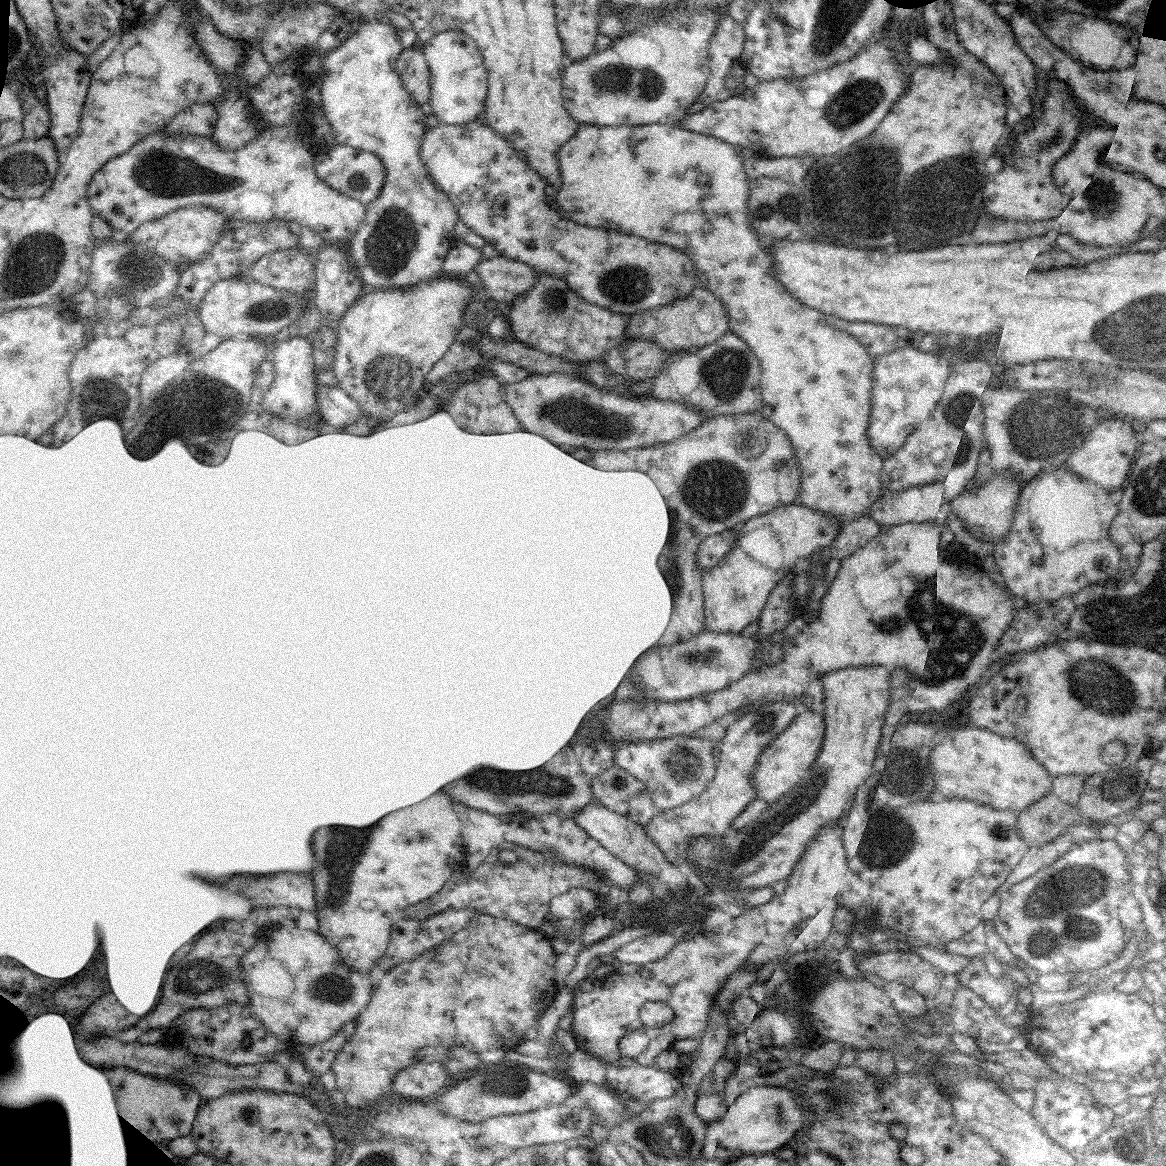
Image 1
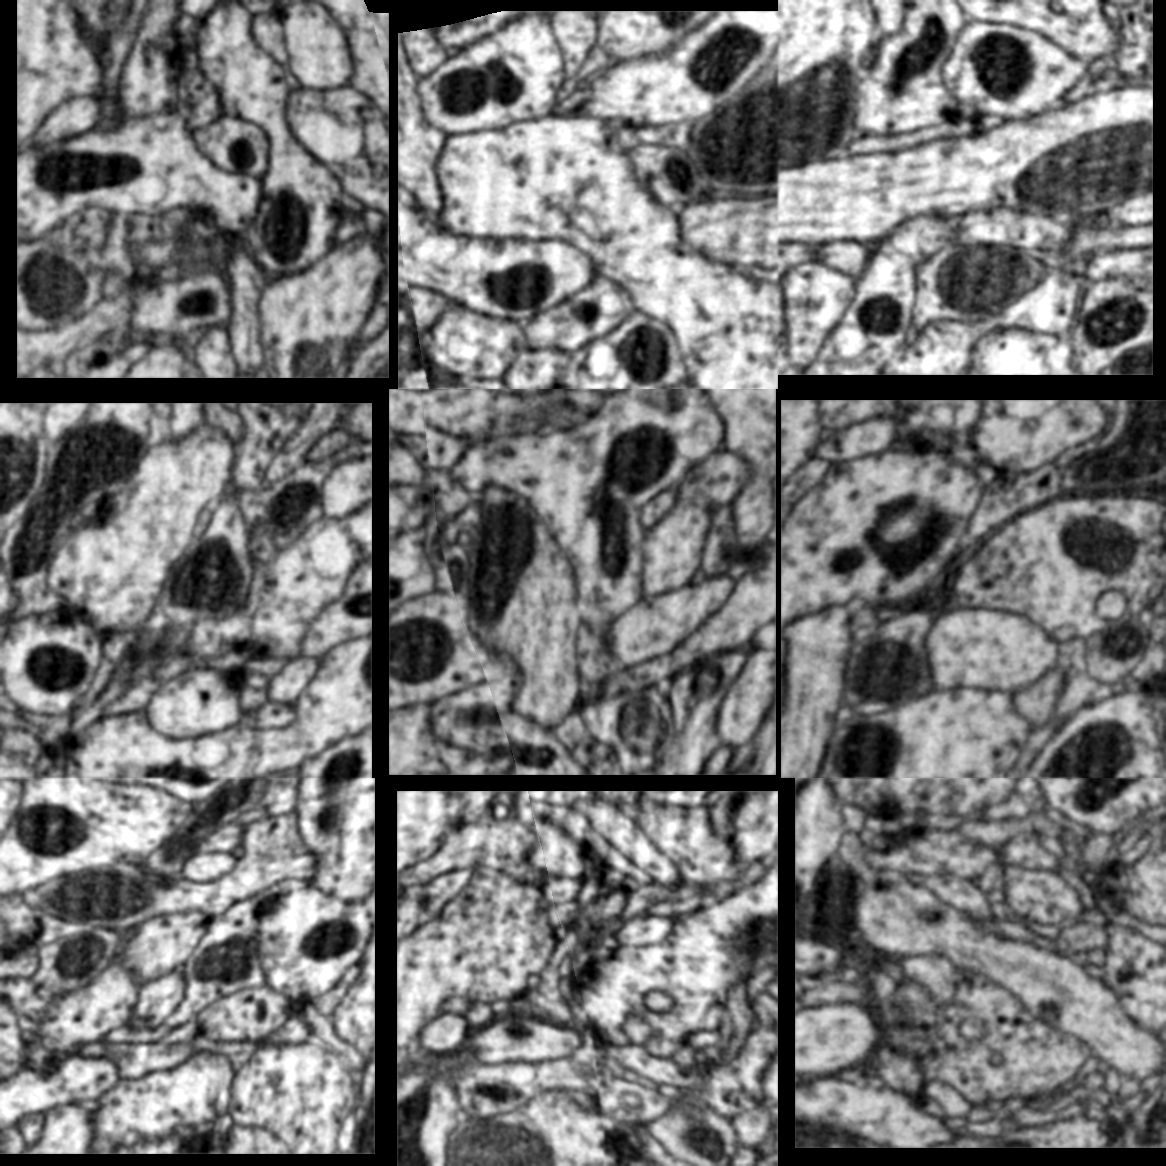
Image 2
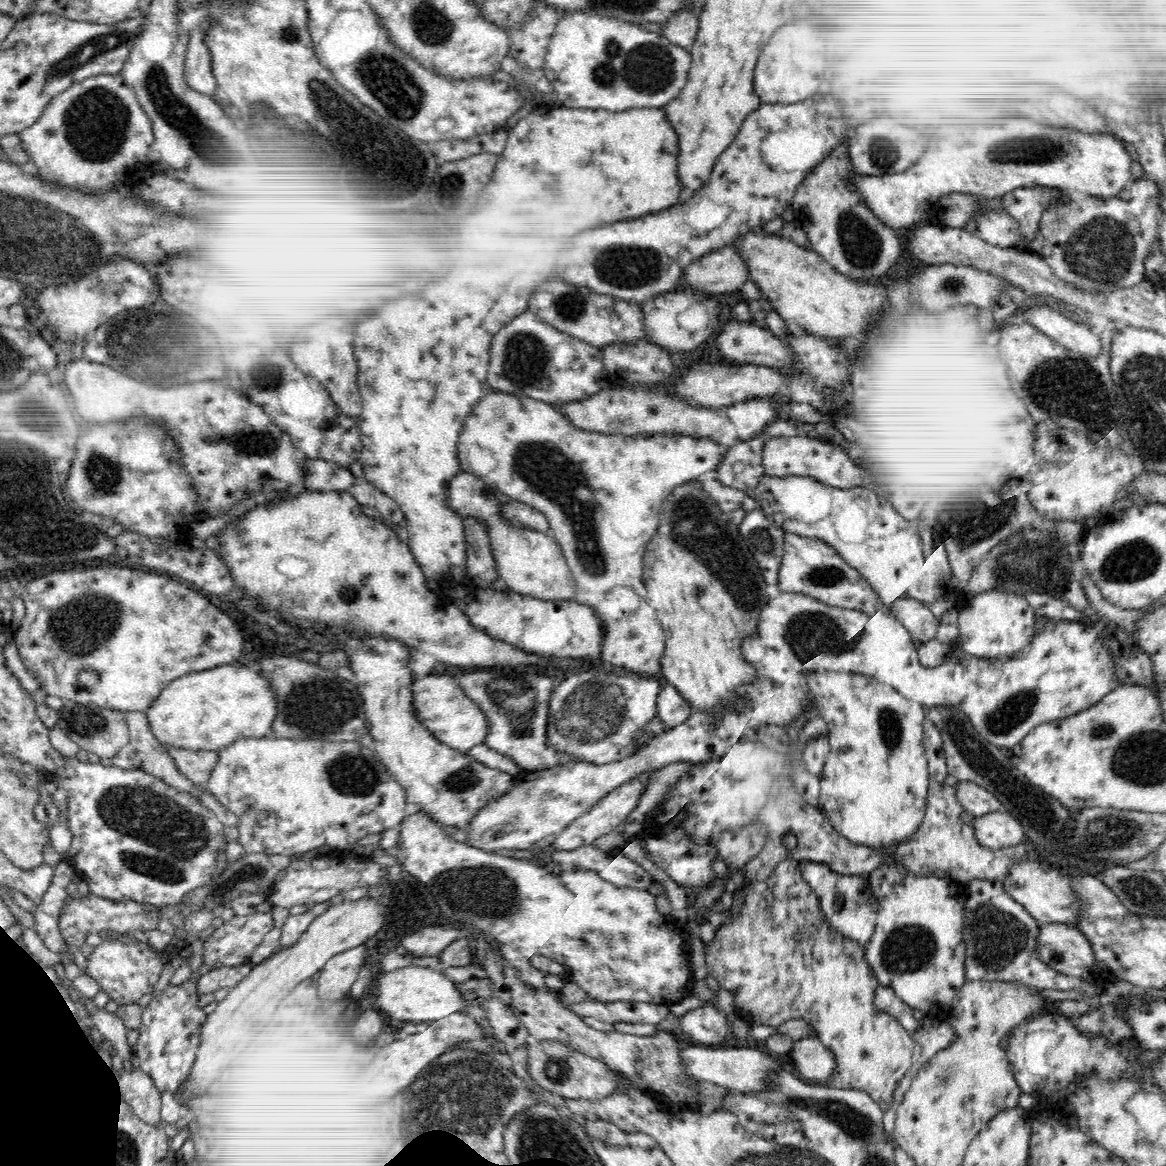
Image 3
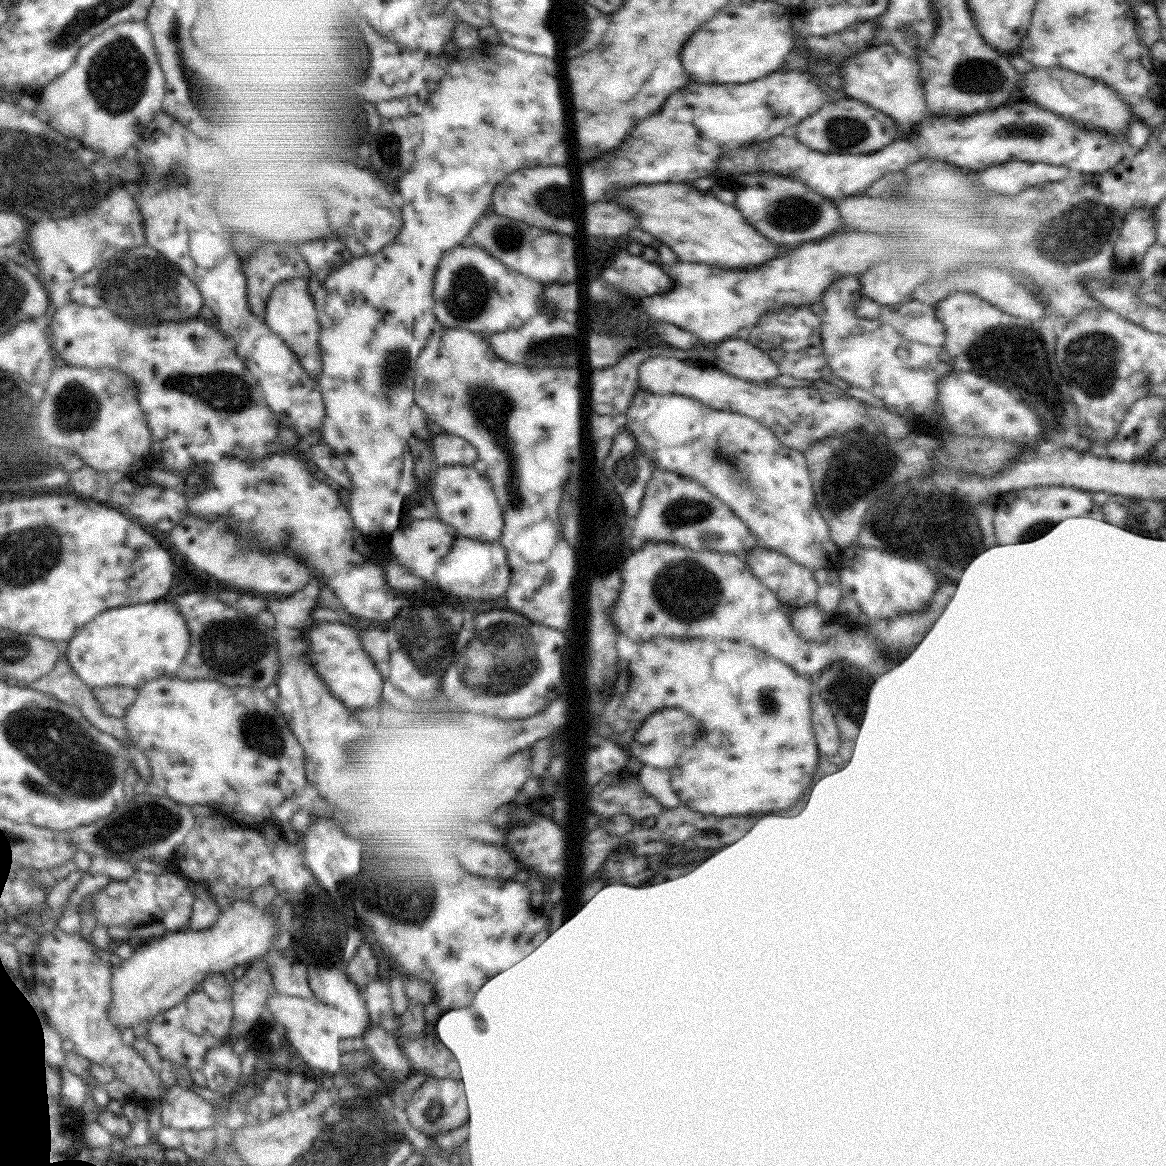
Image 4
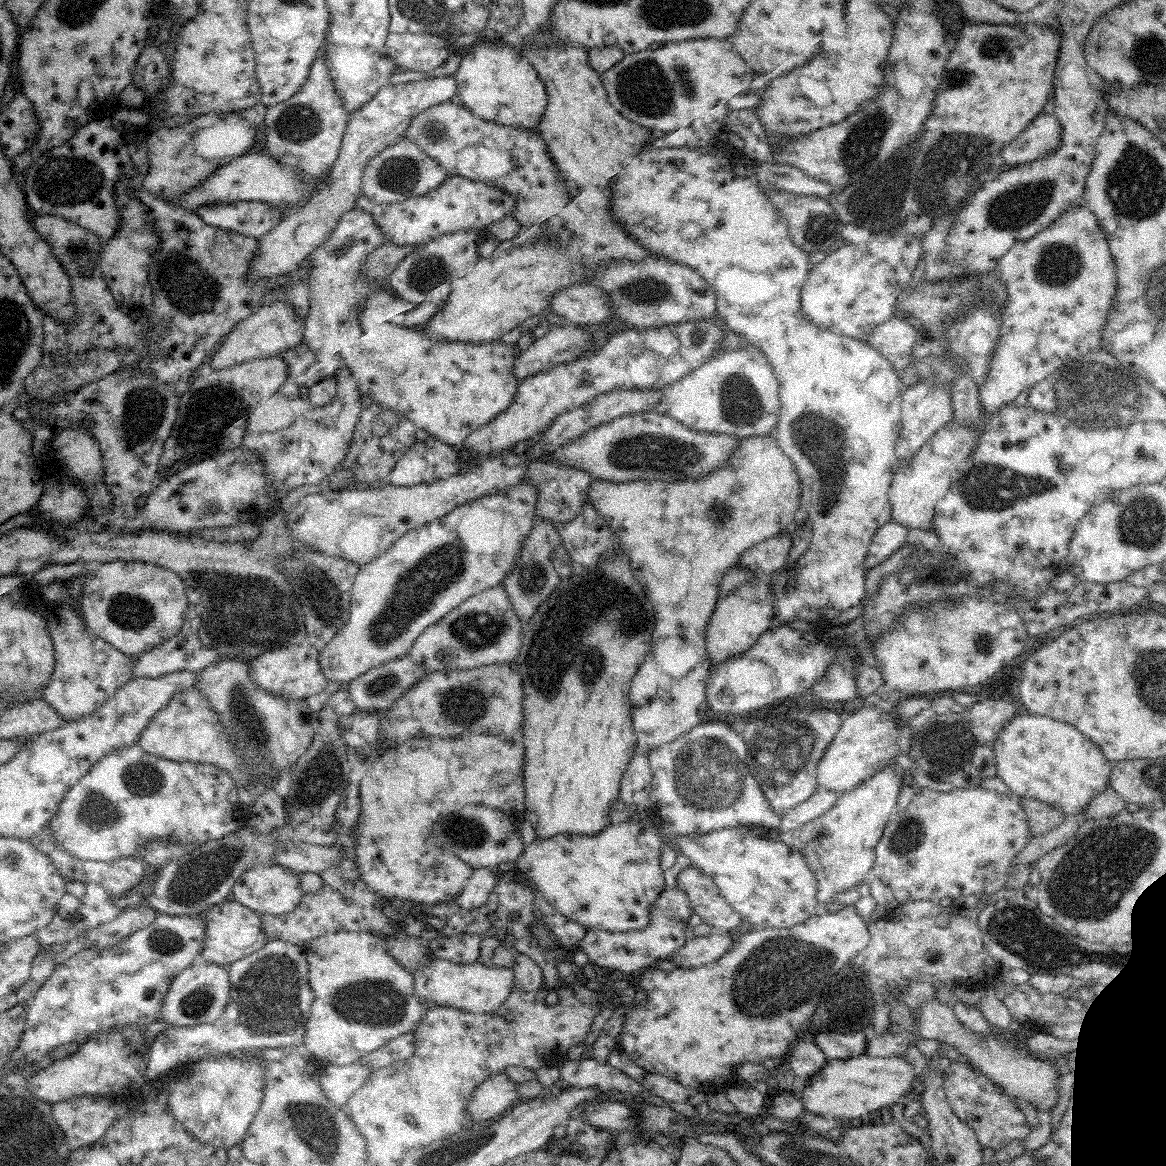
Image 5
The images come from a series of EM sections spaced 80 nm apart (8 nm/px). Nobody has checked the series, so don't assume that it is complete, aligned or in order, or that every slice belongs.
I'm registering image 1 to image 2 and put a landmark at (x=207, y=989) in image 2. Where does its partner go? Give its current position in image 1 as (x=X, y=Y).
(x=193, y=1002)

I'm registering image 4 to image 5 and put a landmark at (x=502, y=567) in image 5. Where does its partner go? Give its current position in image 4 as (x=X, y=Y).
(x=652, y=453)

